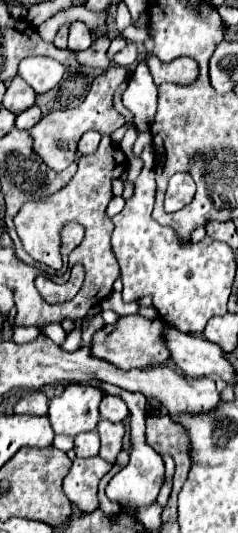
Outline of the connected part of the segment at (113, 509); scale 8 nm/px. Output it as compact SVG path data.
M114 464L112 469L101 479L98 485L98 498L99 498L99 508L103 511L106 516L117 515L121 511L121 507L118 503L108 499L105 493L105 488L109 483L110 479L118 473L122 468L117 464Z

